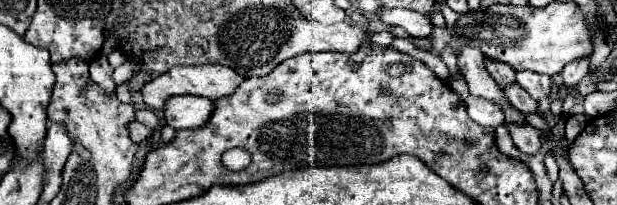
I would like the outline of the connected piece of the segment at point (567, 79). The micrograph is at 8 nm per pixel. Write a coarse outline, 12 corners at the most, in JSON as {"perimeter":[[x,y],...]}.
{"perimeter":[[589,57],[567,63],[563,83],[573,87],[589,71]]}

